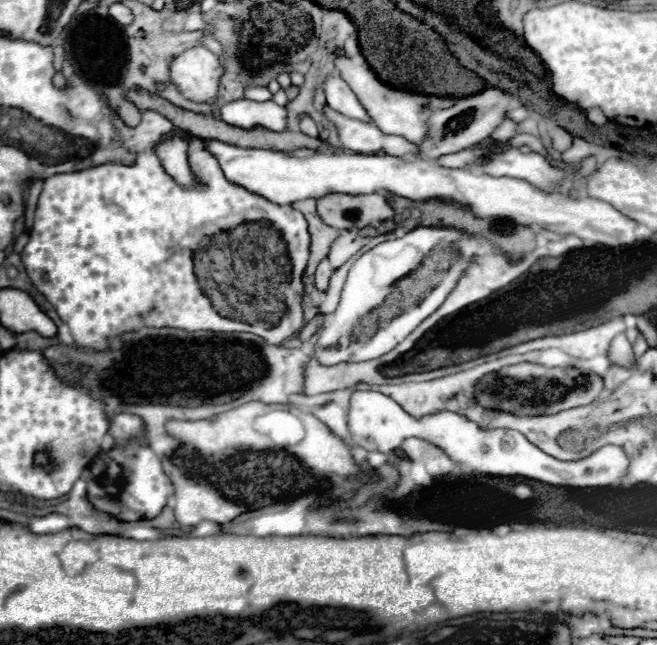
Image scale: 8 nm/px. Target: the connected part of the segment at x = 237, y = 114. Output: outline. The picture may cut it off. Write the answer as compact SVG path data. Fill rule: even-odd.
M240 99L234 103L226 103L218 109L222 121L236 125L236 127L256 127L262 125L270 131L284 131L286 129L286 109L276 105L274 101L256 103L250 99Z

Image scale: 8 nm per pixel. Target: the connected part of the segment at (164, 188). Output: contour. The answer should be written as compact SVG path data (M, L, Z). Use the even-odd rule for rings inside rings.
M142 111L142 121L136 127L124 125L124 121L114 115L112 127L120 137L120 145L136 155L134 165L102 163L82 171L56 173L44 181L44 189L38 199L38 209L34 215L34 227L30 239L22 251L22 263L34 287L54 305L60 319L70 327L74 343L78 347L106 351L110 347L108 339L114 335L124 335L138 331L142 327L178 327L184 331L218 331L218 333L254 333L270 345L280 345L288 337L296 335L304 327L302 313L302 275L310 255L310 233L306 217L292 205L276 205L266 197L250 193L248 189L228 181L220 169L218 159L206 149L206 141L182 131L170 119L156 111ZM168 135L182 135L188 139L188 165L196 179L204 179L202 185L186 189L178 185L162 167L156 147ZM248 219L266 219L274 227L284 231L284 241L288 243L288 255L292 259L292 275L286 295L272 293L272 325L276 327L252 327L248 323L236 323L234 319L224 319L202 293L194 275L194 251L198 243L212 235L212 231L232 231Z

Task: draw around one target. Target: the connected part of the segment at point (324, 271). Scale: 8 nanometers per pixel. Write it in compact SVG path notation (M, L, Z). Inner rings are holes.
M324 259L324 261L318 265L318 269L316 269L316 287L318 287L320 291L326 291L326 289L328 289L328 281L330 281L332 273L334 273L334 269L332 269L330 263Z

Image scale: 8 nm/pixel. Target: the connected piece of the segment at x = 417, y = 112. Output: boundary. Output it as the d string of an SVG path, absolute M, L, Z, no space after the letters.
M340 55L336 59L336 69L340 71L342 79L352 87L352 91L358 95L360 103L364 103L364 109L368 111L368 115L372 115L372 123L384 131L386 135L402 135L406 137L408 141L416 143L416 139L420 139L420 135L424 135L424 119L422 119L422 113L424 113L424 107L420 103L416 103L414 99L410 97L398 97L392 89L384 87L368 69L364 69L362 65L354 63L352 59L348 59L346 55Z

